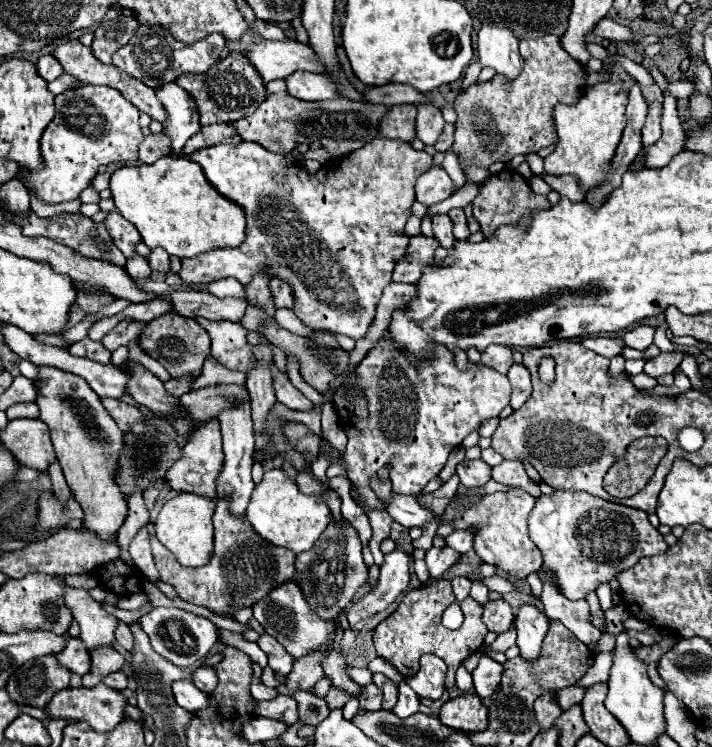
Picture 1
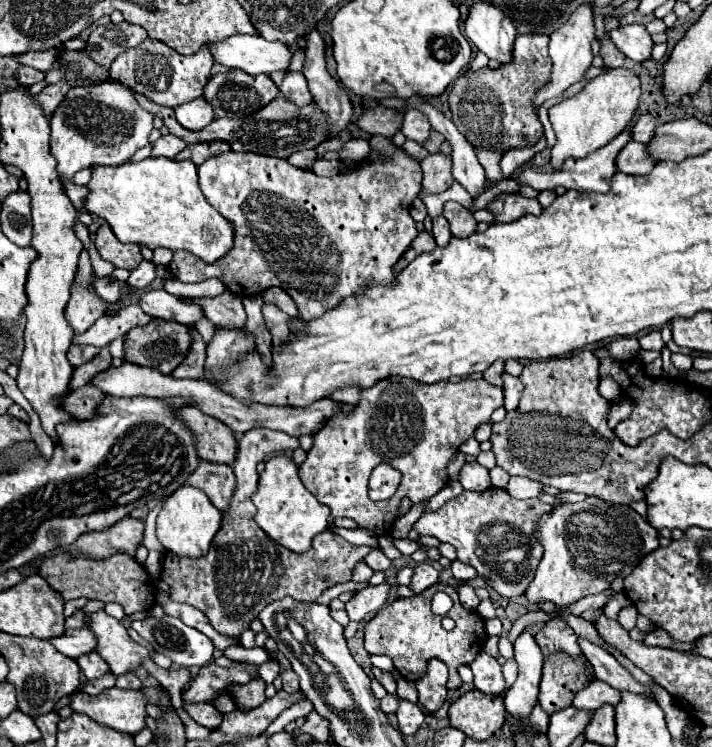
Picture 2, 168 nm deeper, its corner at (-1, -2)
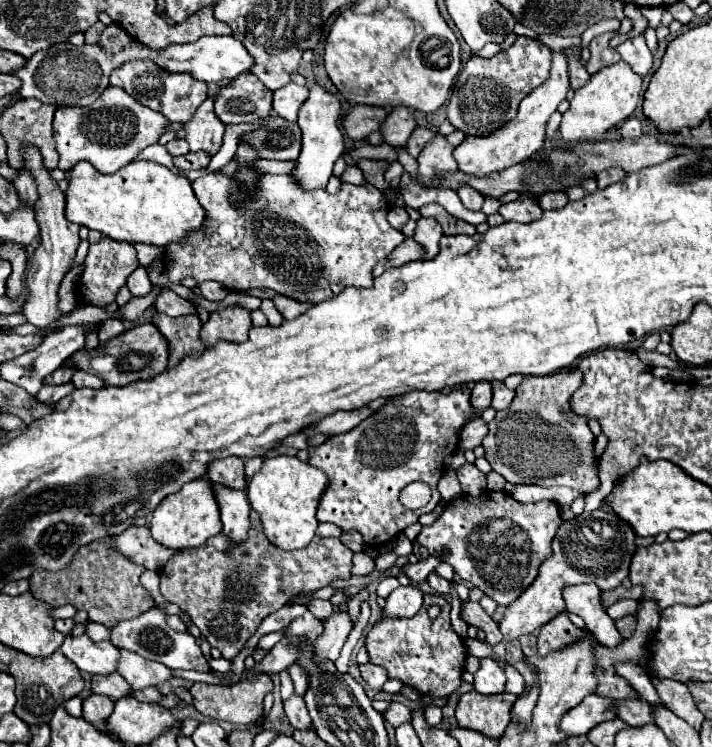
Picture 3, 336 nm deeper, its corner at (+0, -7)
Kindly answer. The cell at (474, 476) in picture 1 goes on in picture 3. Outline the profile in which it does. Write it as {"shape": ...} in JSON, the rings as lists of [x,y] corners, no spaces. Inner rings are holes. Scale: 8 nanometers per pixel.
{"shape":[[[472,463],[462,465],[456,473],[458,473],[458,481],[462,485],[464,495],[476,497],[476,495],[480,495],[480,493],[486,491],[486,475],[480,473]]]}

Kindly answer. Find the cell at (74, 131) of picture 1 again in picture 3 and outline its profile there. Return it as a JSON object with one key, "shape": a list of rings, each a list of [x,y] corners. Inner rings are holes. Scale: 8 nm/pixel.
{"shape":[[[106,87],[106,91],[90,107],[58,107],[54,115],[54,141],[60,155],[58,169],[70,171],[78,161],[90,161],[100,173],[116,173],[138,153],[156,143],[164,133],[168,119],[140,105],[132,95],[120,87]]]}

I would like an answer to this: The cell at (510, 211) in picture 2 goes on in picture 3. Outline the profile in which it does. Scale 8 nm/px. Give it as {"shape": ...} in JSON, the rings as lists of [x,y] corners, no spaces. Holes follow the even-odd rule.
{"shape":[[[524,195],[518,201],[502,205],[498,213],[504,217],[504,221],[516,221],[516,223],[532,223],[542,217],[542,209],[538,201]]]}

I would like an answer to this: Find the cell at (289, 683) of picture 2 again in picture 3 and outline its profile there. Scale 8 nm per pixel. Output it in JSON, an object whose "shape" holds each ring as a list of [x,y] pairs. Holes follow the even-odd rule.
{"shape":[[[294,693],[290,699],[284,701],[284,713],[286,713],[288,721],[292,723],[292,727],[296,727],[296,729],[312,727],[312,719],[308,715],[304,699],[298,693]]]}

